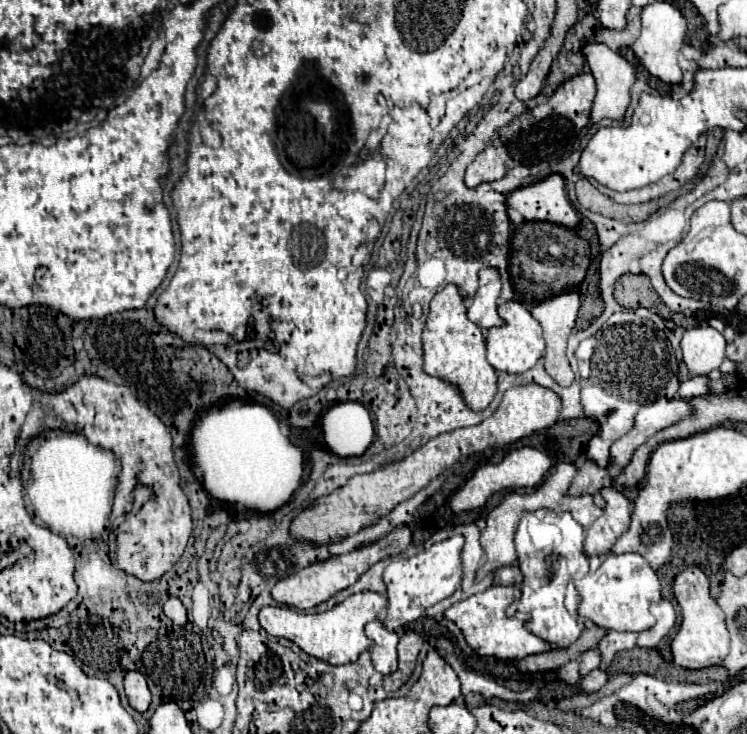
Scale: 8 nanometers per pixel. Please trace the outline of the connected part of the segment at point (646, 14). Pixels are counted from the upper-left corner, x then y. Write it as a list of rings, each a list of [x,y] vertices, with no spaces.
[[[650,2],[648,6],[642,8],[640,12],[640,20],[642,20],[642,32],[638,36],[638,40],[630,46],[632,52],[636,54],[638,62],[656,78],[660,78],[666,84],[678,84],[682,80],[682,72],[678,68],[678,52],[684,44],[686,38],[686,20],[680,14],[678,8],[674,8],[668,2]]]

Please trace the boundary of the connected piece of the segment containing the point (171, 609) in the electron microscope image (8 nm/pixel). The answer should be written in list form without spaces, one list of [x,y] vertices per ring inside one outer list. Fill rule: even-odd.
[[[174,596],[166,600],[166,604],[164,604],[164,614],[166,614],[174,624],[178,624],[178,626],[184,626],[184,624],[188,622],[184,604],[182,604],[178,598],[174,598]]]

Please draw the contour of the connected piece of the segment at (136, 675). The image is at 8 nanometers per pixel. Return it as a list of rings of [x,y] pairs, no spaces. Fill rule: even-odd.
[[[128,672],[124,678],[124,690],[130,706],[136,712],[146,712],[150,704],[150,690],[146,686],[146,678],[140,672]]]

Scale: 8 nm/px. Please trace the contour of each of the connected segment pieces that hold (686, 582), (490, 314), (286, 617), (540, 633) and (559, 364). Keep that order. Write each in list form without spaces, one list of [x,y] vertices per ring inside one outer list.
[[[690,566],[684,572],[680,572],[674,580],[674,596],[682,610],[682,624],[670,644],[674,664],[690,670],[722,664],[722,660],[728,656],[730,650],[730,636],[724,624],[724,612],[710,596],[710,584],[706,574],[696,566]]]
[[[484,268],[484,270],[480,270],[478,278],[480,278],[480,286],[472,298],[472,306],[468,308],[468,318],[482,330],[502,326],[504,322],[500,320],[500,316],[496,312],[496,308],[498,308],[496,300],[500,294],[498,270]]]
[[[360,592],[346,598],[342,604],[326,610],[322,614],[300,614],[286,606],[264,606],[260,610],[262,628],[278,638],[288,638],[300,646],[306,654],[328,662],[328,664],[350,664],[360,652],[372,646],[372,640],[364,634],[366,622],[378,618],[378,614],[386,608],[386,598],[376,592]]]
[[[550,510],[534,512],[530,516],[524,514],[516,526],[514,544],[516,544],[518,566],[524,580],[520,584],[522,596],[516,602],[512,602],[512,606],[508,606],[506,612],[508,616],[516,612],[528,614],[526,628],[534,636],[554,644],[556,650],[572,646],[578,640],[578,636],[584,632],[584,624],[578,618],[570,616],[564,606],[564,592],[568,580],[574,574],[588,570],[588,556],[584,554],[582,542],[584,542],[582,526],[568,512],[560,516]]]
[[[564,292],[532,308],[532,316],[540,322],[546,340],[544,368],[560,386],[570,386],[574,382],[574,374],[566,360],[566,340],[574,328],[578,308],[578,292]]]

